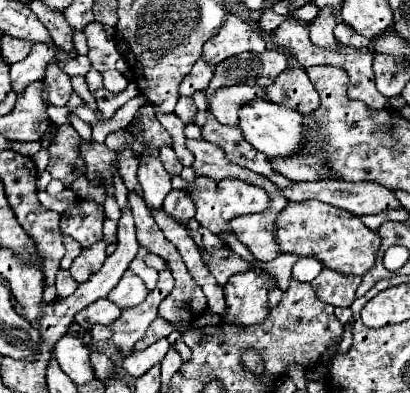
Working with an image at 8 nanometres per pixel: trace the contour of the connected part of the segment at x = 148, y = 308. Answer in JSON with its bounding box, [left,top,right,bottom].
[109,270,173,356]

